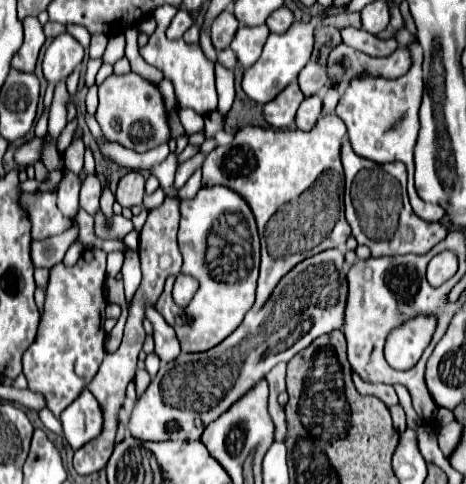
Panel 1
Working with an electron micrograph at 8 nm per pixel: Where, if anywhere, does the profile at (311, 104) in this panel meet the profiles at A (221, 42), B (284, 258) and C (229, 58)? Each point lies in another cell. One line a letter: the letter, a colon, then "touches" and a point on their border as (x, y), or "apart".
A: apart
B: touches (311, 128)
C: apart

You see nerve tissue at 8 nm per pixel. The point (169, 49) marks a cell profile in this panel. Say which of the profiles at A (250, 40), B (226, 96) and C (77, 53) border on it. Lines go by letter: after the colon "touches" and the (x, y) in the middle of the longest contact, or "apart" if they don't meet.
A: apart
B: touches (215, 85)
C: apart

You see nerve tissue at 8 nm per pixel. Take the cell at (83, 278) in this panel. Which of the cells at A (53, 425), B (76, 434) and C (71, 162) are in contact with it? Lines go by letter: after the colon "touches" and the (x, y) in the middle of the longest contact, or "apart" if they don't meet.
A: touches (52, 412)
B: touches (72, 401)
C: apart

